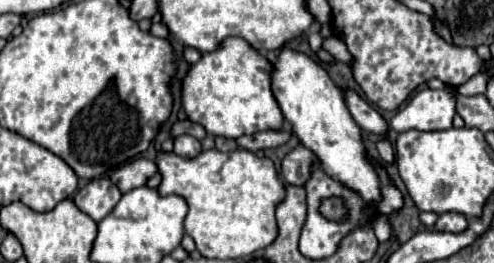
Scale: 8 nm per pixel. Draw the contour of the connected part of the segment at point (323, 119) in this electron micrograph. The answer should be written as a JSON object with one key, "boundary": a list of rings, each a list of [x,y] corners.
{"boundary":[[[281,49],[273,67],[273,95],[291,131],[315,153],[321,169],[333,181],[355,191],[367,205],[375,205],[381,199],[381,179],[373,163],[369,163],[361,127],[353,121],[343,91],[329,79],[327,71],[305,53]]]}

